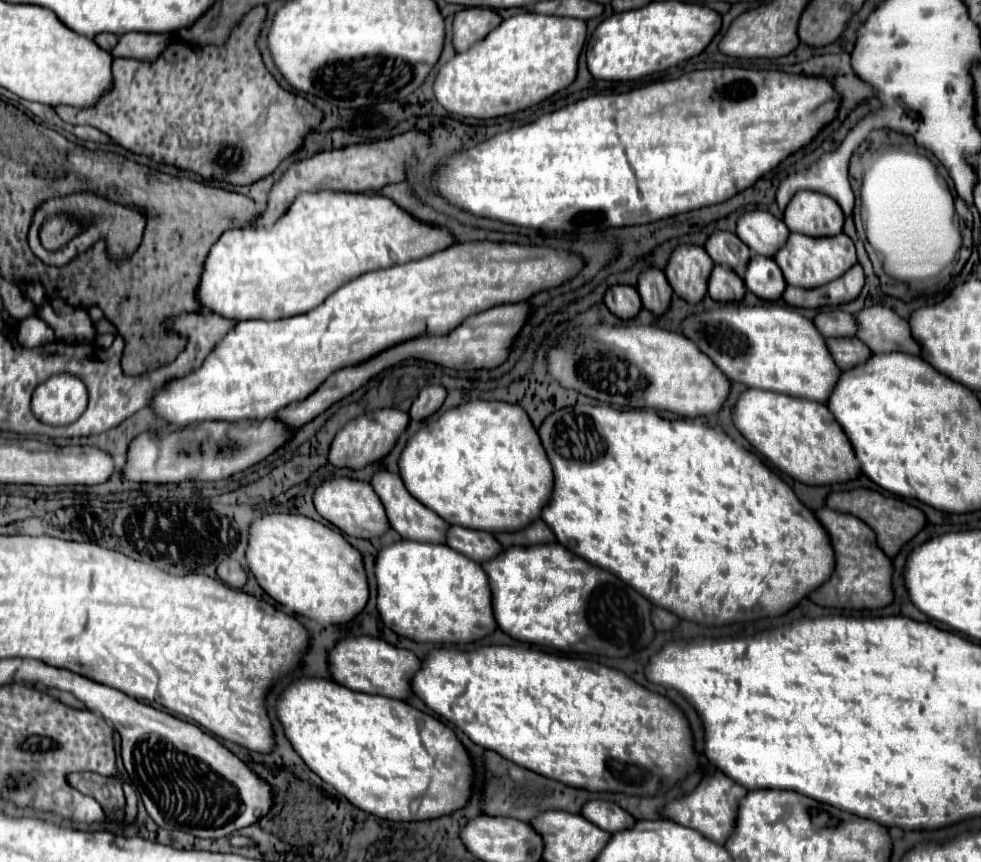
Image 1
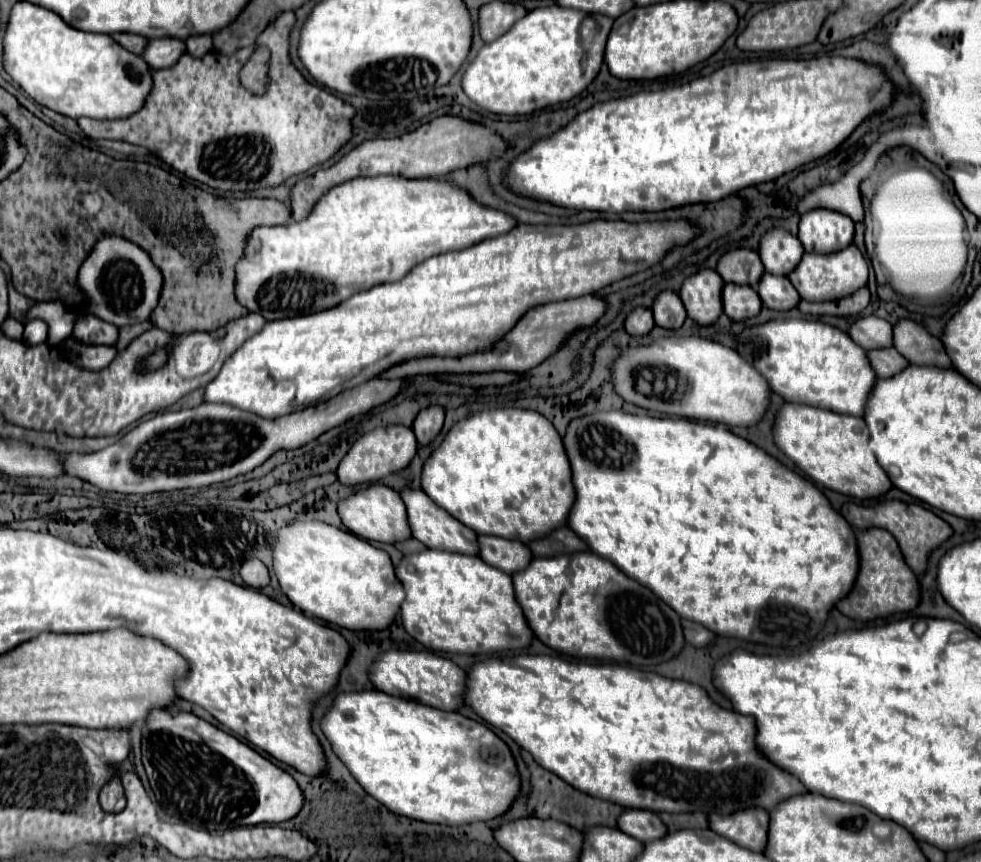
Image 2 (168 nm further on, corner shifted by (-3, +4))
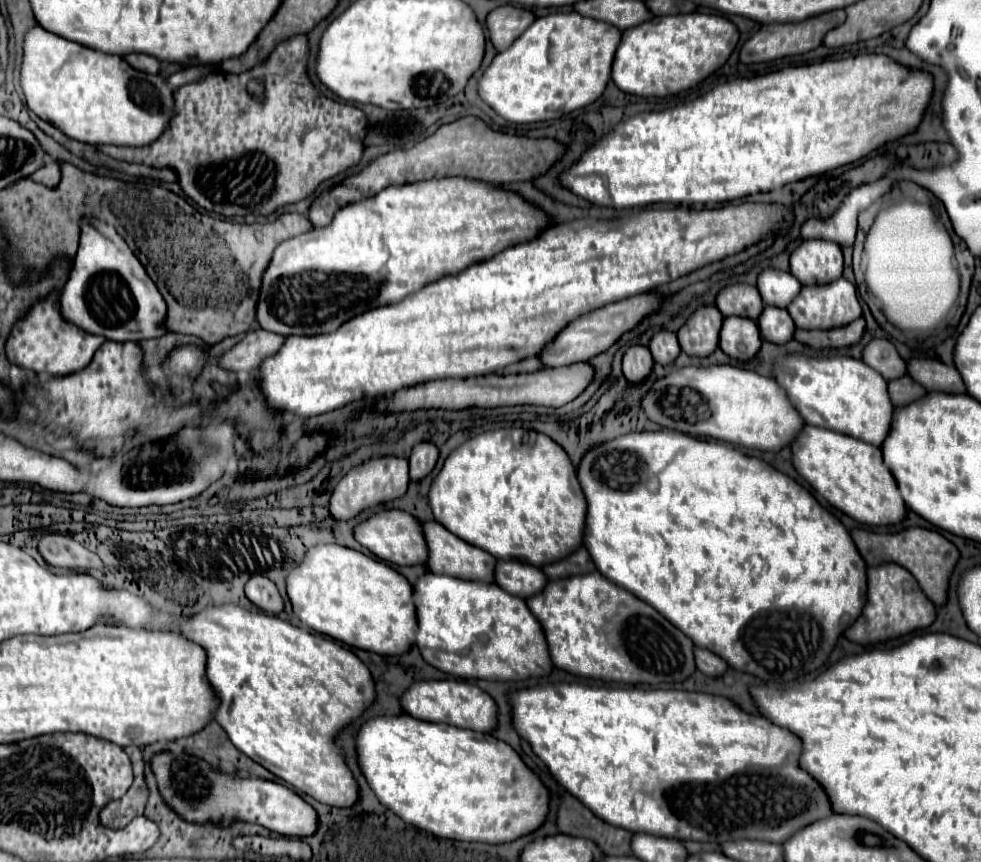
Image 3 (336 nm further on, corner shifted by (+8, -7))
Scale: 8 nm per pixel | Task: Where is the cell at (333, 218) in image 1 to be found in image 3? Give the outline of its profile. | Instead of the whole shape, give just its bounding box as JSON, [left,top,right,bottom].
[256,178,548,336]

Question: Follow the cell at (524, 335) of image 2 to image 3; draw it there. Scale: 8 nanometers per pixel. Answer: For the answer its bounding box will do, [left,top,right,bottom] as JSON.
[538,292,660,368]

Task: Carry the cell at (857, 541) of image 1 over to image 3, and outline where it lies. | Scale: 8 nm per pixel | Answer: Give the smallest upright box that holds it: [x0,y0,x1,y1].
[844,562,936,644]

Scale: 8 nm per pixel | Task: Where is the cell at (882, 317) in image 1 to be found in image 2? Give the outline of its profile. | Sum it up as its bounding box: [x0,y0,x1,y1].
[893,321,955,369]

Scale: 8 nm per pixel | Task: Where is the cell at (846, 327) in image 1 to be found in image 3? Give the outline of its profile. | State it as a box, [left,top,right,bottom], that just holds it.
[862,338,906,378]

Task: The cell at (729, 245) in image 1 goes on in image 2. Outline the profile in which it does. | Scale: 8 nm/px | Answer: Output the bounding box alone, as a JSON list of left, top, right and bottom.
[717,249,765,289]

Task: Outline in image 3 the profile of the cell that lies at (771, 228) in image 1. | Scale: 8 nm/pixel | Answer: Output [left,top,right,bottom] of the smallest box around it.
[758,268,798,308]

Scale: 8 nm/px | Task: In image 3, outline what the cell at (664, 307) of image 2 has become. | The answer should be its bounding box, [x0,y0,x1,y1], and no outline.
[648,330,680,364]

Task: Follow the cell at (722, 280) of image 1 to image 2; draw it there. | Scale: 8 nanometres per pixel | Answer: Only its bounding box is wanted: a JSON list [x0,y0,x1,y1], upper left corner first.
[723,285,763,321]

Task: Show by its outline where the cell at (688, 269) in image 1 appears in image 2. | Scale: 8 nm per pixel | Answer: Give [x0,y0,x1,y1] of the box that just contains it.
[679,269,725,325]

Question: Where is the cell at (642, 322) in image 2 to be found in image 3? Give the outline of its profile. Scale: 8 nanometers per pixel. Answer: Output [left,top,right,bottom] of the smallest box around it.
[622,346,652,382]

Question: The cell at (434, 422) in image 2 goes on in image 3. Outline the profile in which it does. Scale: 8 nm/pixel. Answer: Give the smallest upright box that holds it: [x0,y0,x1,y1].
[410,442,438,478]

